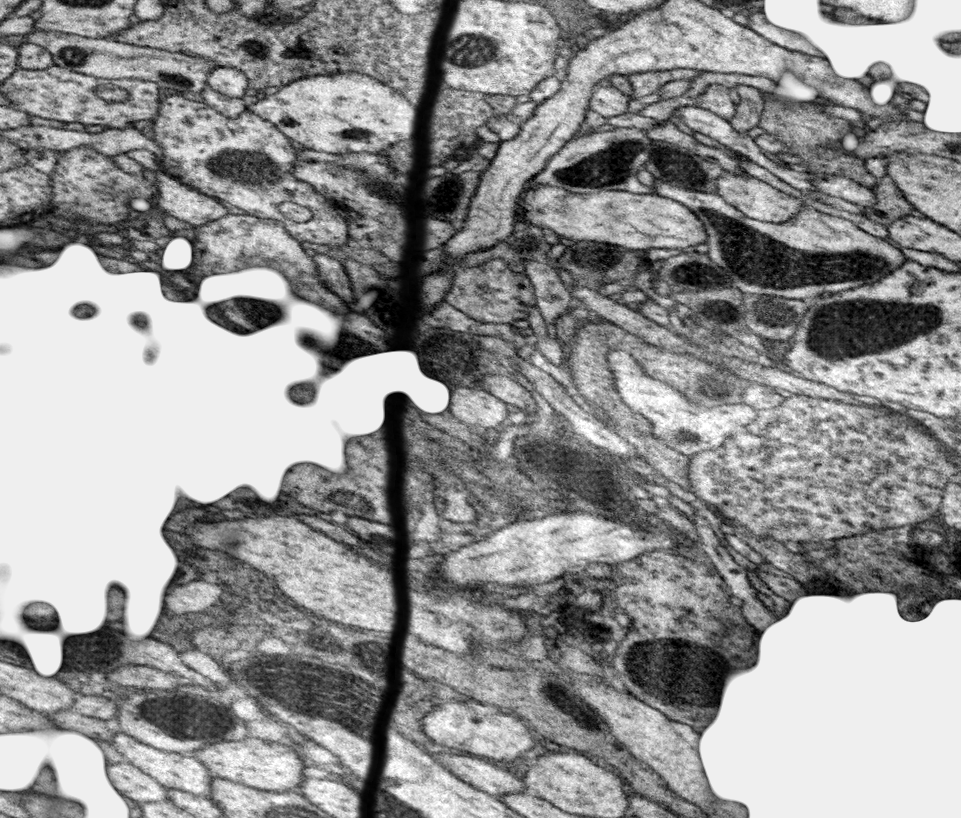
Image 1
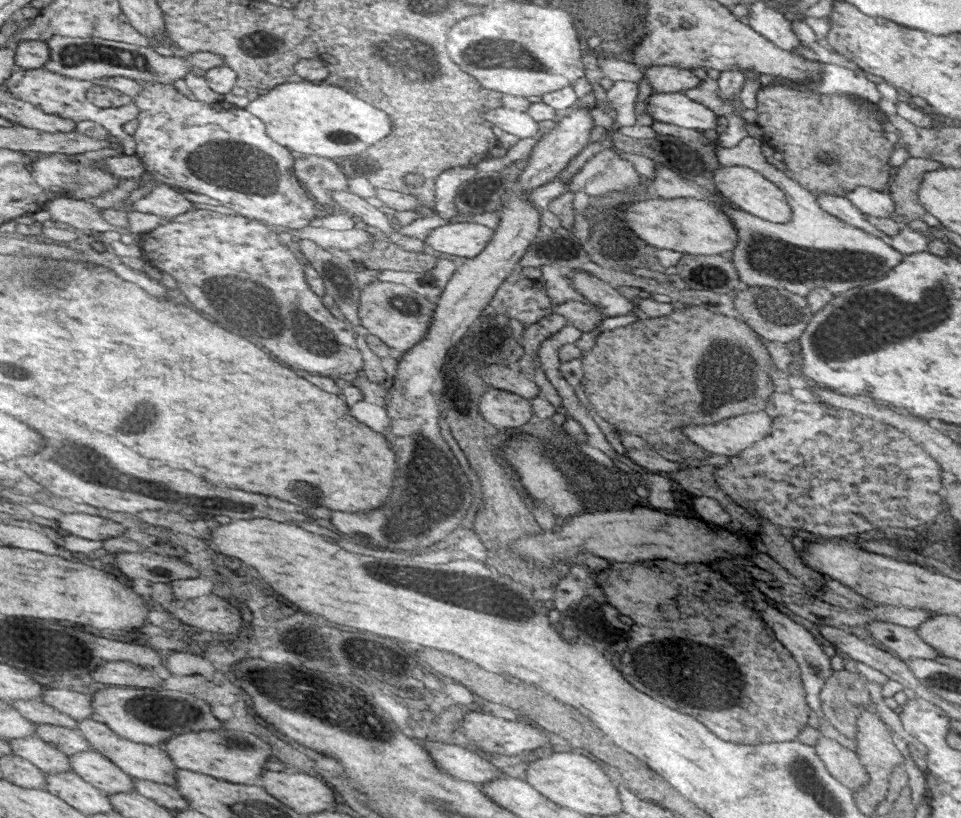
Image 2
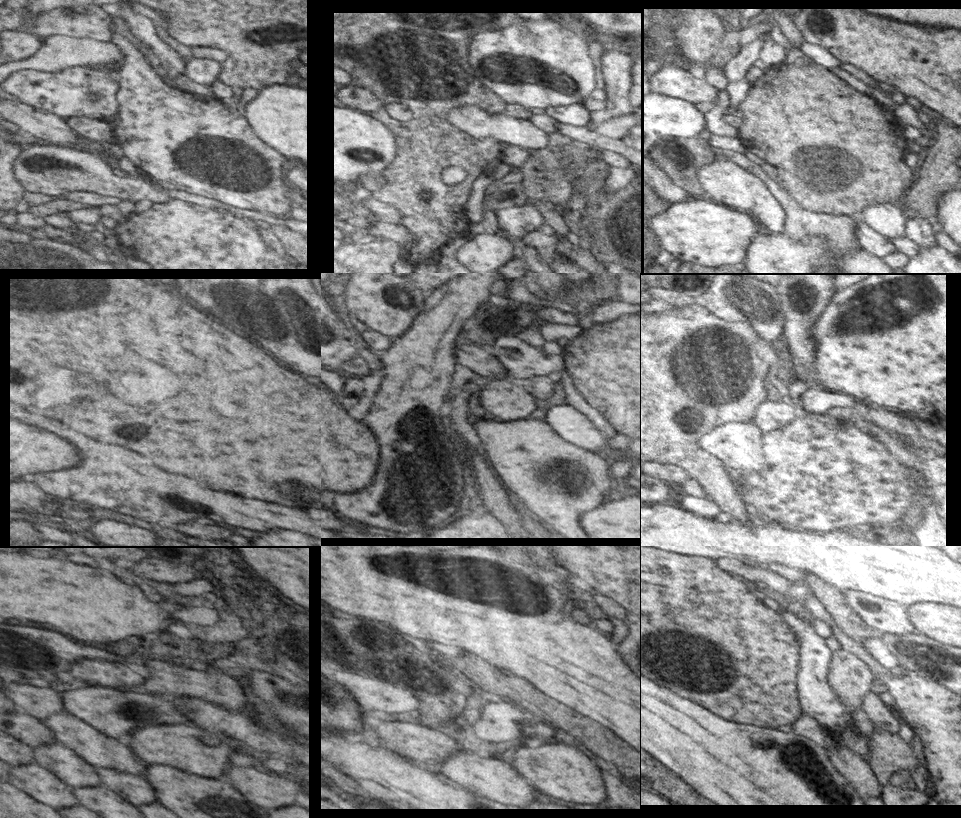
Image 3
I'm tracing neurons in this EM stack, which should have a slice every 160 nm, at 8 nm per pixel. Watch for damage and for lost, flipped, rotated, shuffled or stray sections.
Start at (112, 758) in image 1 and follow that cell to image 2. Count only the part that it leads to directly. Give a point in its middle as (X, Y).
(67, 741)

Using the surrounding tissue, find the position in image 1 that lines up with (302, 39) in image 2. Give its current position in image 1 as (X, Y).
(316, 40)

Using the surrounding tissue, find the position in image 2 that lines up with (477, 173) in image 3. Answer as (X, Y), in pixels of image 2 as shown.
(464, 161)

